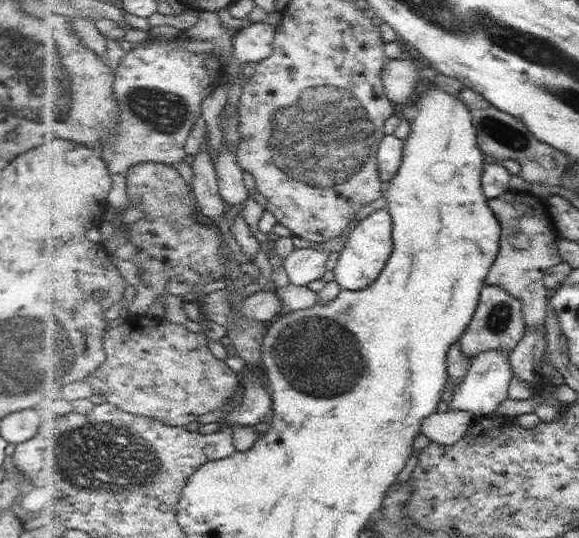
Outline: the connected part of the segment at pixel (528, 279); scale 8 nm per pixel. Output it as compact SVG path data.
M511 189L491 198L490 205L502 225L502 238L499 239L499 256L491 267L487 284L501 286L521 300L527 328L545 332L551 293L544 287L542 278L548 268L563 262L557 247L560 236L554 228L554 222L550 222L552 218L548 214L548 206L536 196L518 194Z

